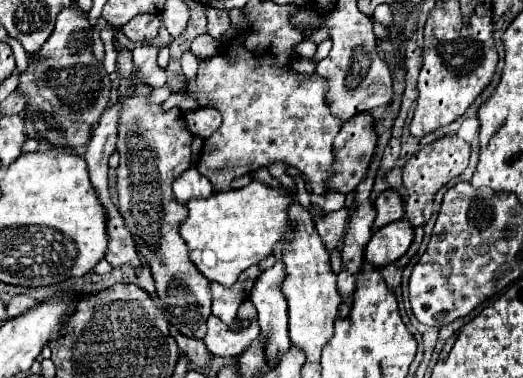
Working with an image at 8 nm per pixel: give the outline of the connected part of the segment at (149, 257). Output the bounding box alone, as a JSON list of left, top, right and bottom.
[116,46,210,338]

